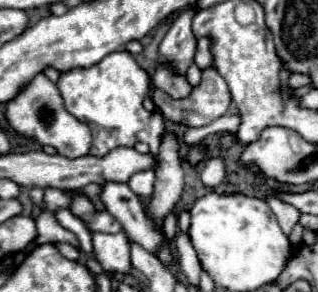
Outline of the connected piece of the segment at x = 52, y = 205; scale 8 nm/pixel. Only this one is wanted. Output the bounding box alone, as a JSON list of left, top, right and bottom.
[45,189,77,211]

